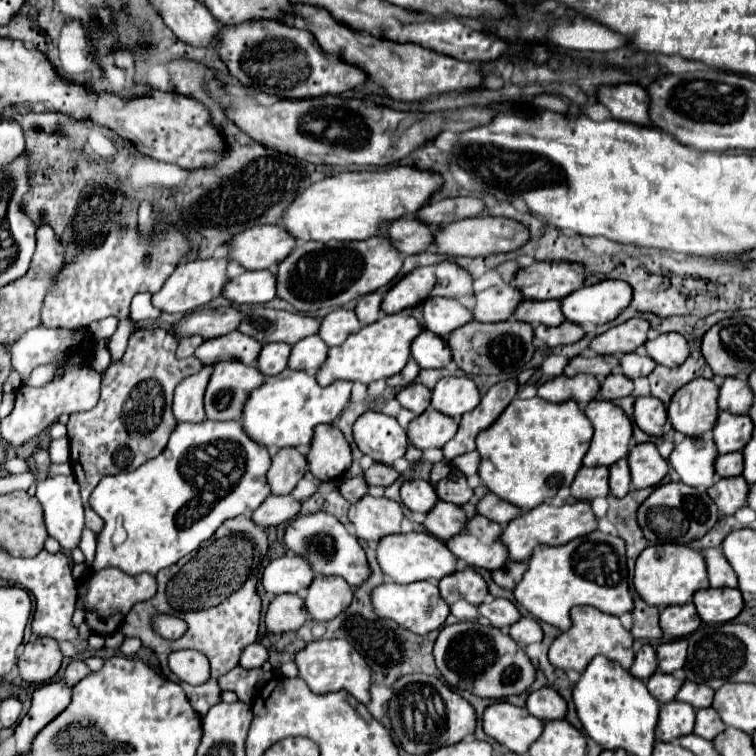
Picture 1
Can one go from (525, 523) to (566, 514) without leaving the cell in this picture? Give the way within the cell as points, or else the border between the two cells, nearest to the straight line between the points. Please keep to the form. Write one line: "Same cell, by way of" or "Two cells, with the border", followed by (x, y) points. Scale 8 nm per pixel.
Same cell, by way of (544, 525)

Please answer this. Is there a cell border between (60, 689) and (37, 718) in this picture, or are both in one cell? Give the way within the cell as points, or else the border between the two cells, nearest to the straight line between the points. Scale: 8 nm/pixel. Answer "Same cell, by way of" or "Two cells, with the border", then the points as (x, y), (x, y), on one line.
Same cell, by way of (47, 702)

